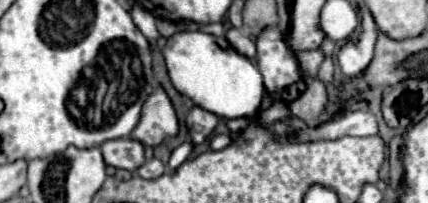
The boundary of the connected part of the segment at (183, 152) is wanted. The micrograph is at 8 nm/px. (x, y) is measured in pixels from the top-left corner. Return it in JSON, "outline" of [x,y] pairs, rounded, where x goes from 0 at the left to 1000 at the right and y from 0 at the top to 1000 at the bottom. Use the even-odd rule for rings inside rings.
{"outline":[[[437,695],[437,704],[428,704],[428,714],[418,714],[404,754],[400,754],[400,783],[395,783],[395,833],[414,833],[442,764],[446,764],[446,744],[451,744],[451,704],[446,695]]]}

